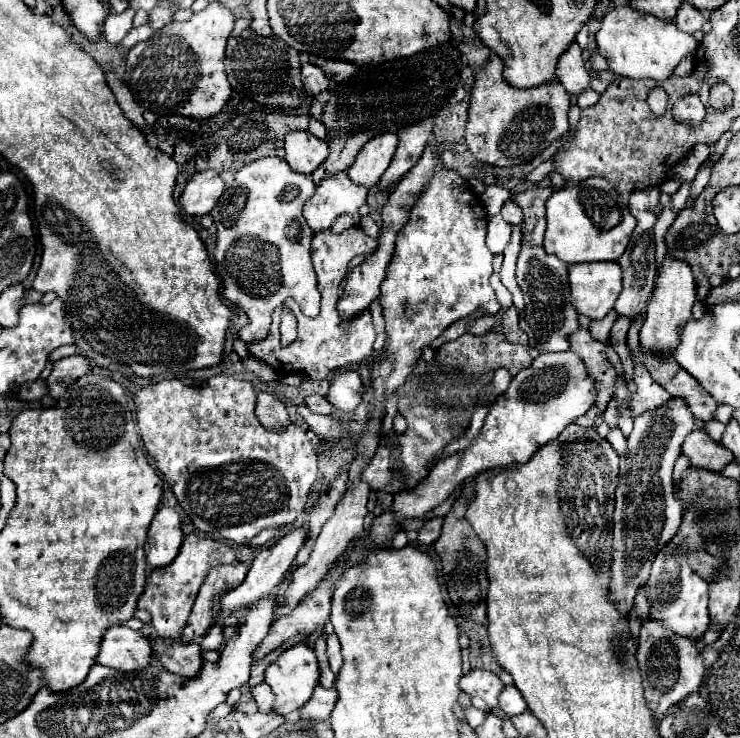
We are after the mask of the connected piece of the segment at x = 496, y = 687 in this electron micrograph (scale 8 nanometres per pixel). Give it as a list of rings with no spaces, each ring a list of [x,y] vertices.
[[[471,670],[461,678],[459,688],[469,696],[483,698],[489,708],[495,708],[497,706],[497,696],[503,690],[503,682],[493,672]]]

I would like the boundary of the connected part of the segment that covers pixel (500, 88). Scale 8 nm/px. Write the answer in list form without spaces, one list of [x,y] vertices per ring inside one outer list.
[[[491,54],[471,90],[465,138],[469,152],[479,162],[497,168],[513,168],[531,162],[553,140],[559,140],[569,132],[567,112],[571,96],[565,92],[565,88],[561,88],[559,82],[545,84],[545,88],[531,88],[529,92],[509,88],[501,72],[503,72],[501,58]]]

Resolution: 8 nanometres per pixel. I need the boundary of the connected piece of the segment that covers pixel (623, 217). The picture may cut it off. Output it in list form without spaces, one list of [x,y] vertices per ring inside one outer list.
[[[591,176],[579,186],[555,190],[545,202],[545,218],[547,232],[543,248],[547,254],[555,254],[567,264],[619,260],[637,224],[629,214],[625,198],[601,176]]]

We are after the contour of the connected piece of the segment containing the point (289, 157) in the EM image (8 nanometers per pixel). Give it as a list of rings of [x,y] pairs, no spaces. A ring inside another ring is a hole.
[[[289,132],[285,136],[285,160],[299,174],[311,174],[329,156],[329,144],[311,132]]]

